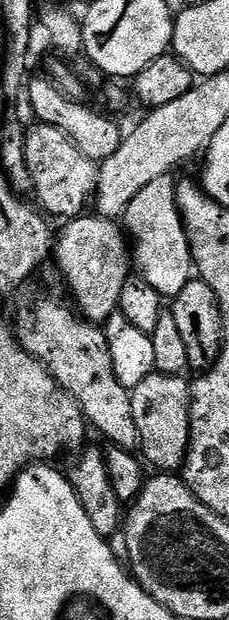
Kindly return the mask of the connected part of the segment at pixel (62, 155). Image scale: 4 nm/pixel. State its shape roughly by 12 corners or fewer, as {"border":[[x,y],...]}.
{"border":[[53,124],[27,129],[26,158],[49,217],[85,215],[97,161]]}

